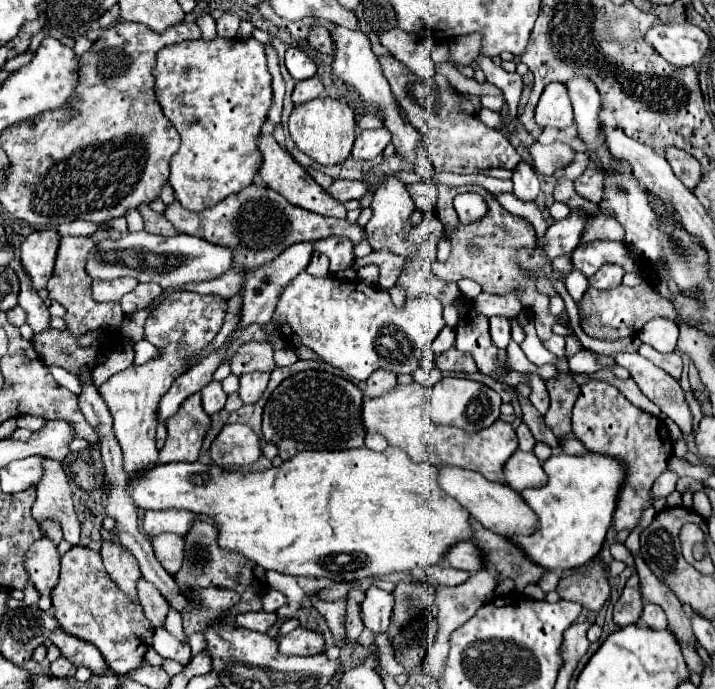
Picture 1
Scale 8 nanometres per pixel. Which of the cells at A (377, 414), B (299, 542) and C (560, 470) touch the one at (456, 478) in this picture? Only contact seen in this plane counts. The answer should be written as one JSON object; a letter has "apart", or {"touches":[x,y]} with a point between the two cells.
{"A":{"touches":[472,470]},"B":{"touches":[450,495]},"C":{"touches":[536,516]}}

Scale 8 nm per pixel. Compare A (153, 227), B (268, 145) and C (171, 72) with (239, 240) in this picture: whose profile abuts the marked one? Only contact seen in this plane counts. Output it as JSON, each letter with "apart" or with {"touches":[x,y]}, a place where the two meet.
{"A":{"touches":[170,222]},"B":{"touches":[292,203]},"C":{"touches":[211,206]}}

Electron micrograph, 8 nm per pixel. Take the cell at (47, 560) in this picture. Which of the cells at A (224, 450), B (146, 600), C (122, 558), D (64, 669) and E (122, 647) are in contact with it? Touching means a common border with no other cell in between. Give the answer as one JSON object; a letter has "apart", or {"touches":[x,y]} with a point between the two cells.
{"A":"apart","B":"apart","C":"apart","D":"apart","E":{"touches":[58,575]}}

